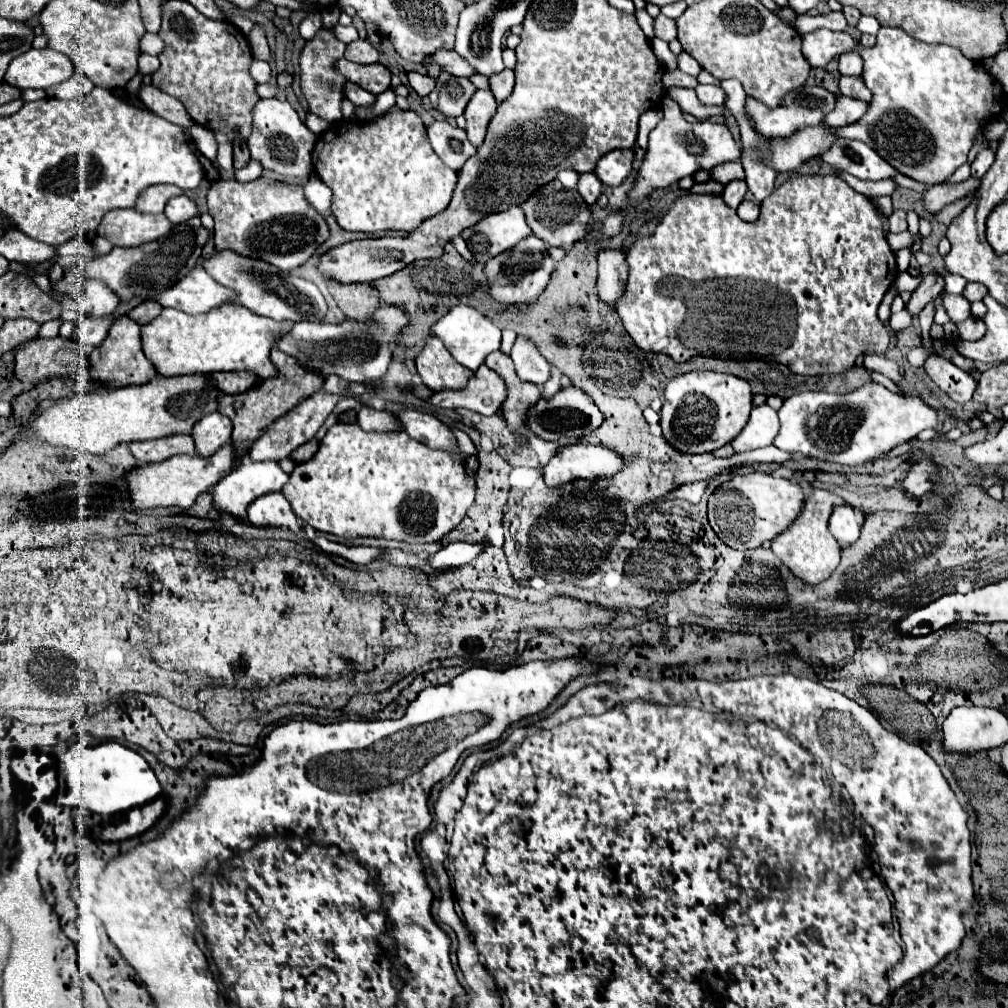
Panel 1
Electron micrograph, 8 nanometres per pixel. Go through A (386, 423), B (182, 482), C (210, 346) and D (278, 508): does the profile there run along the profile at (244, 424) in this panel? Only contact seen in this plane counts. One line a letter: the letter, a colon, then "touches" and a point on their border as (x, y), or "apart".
A: apart
B: touches (234, 449)
C: touches (273, 364)
D: apart

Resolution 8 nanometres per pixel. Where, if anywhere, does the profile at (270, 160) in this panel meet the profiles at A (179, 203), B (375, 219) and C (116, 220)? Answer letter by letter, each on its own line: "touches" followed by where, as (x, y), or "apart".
A: apart
B: touches (311, 152)
C: apart

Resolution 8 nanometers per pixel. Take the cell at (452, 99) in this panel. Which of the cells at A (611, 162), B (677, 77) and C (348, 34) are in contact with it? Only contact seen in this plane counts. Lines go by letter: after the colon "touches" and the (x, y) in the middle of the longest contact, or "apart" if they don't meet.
A: apart
B: apart
C: apart

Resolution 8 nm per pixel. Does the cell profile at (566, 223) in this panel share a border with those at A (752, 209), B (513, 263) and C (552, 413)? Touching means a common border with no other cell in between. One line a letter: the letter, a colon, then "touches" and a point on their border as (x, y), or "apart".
A: apart
B: touches (540, 239)
C: apart

